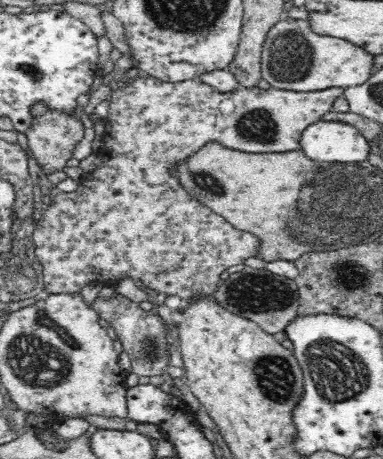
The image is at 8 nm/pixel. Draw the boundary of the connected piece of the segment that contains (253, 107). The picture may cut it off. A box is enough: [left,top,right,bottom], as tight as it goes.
[32,76,345,302]

